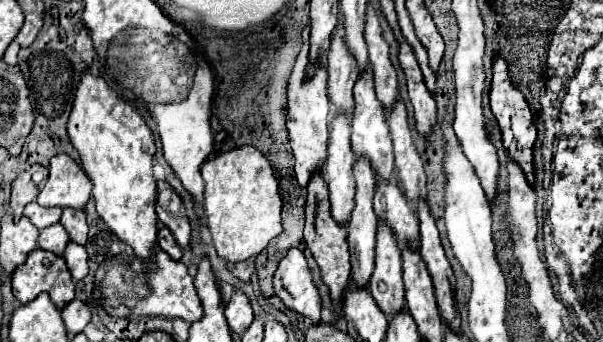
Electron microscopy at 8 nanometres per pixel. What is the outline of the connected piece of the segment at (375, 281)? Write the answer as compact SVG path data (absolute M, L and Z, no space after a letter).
M387 223L377 225L375 269L369 281L369 291L385 315L395 315L403 309L403 279L401 279L401 247Z

